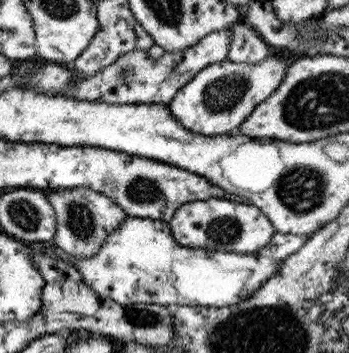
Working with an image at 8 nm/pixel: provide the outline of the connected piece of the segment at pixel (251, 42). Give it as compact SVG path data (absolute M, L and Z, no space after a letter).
M238 23L230 28L228 60L235 63L258 63L270 56L266 44L250 25Z

